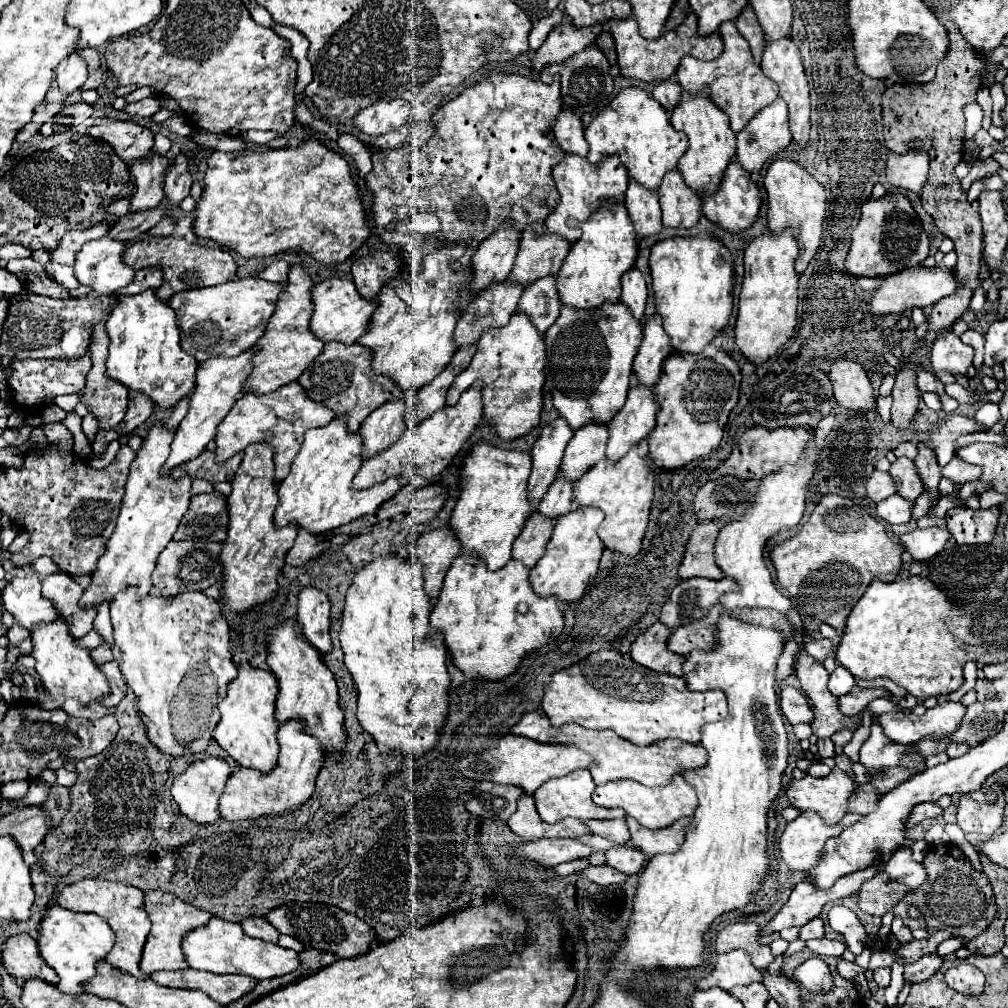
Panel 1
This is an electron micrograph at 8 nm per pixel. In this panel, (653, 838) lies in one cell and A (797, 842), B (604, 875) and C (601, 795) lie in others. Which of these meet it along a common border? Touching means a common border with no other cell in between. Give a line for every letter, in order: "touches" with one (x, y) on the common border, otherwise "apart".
A: apart
B: apart
C: touches (658, 827)

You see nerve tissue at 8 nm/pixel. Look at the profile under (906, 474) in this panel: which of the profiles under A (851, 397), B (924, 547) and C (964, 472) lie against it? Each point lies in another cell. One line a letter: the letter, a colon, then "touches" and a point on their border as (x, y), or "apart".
A: apart
B: apart
C: apart

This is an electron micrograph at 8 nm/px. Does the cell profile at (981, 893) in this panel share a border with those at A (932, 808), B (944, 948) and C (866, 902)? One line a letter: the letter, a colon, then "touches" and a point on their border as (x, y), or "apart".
A: apart
B: touches (960, 937)
C: touches (901, 898)

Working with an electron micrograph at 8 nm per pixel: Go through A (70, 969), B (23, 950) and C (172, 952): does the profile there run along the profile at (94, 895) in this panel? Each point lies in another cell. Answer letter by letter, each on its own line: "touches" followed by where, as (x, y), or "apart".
A: touches (97, 915)
B: apart
C: touches (147, 934)

